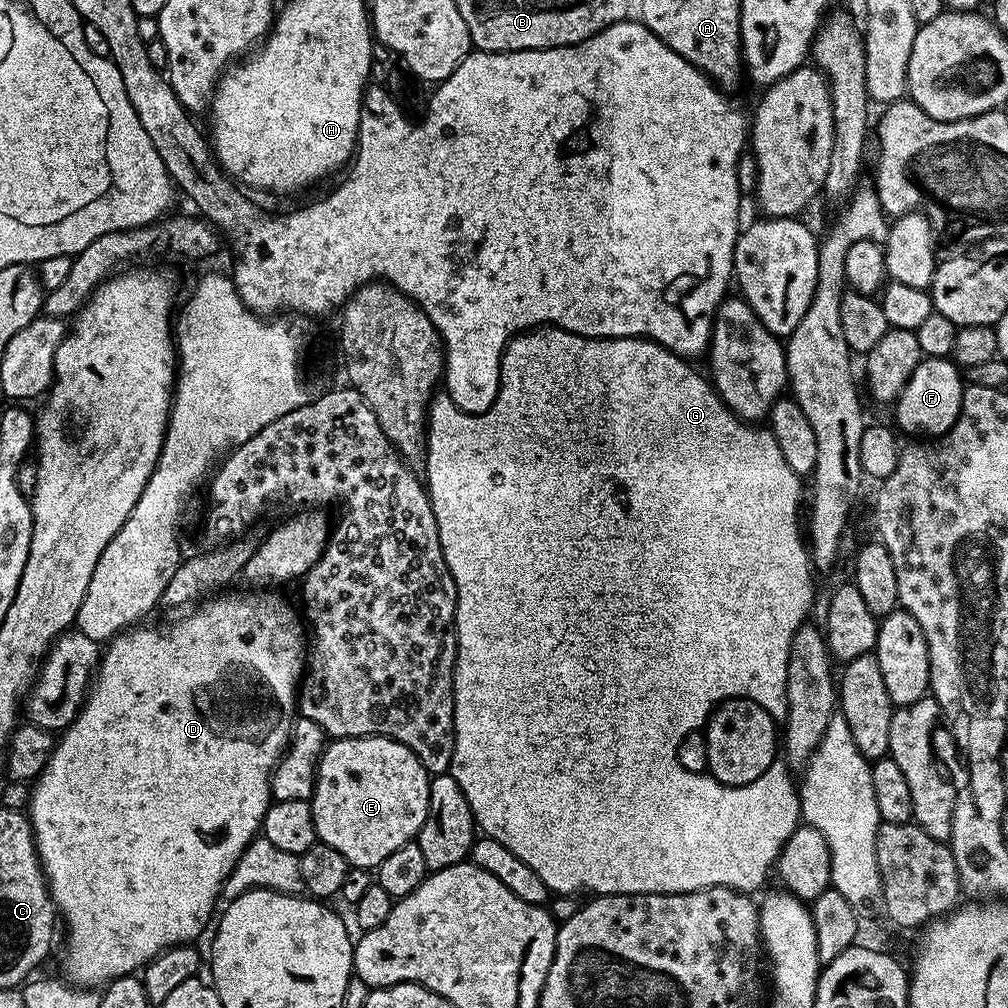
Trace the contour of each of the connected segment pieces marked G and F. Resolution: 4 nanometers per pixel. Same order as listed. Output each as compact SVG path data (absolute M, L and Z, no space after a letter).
M541 326L541 327L539 327L539 328L537 328L537 329L535 329L535 330L529 330L529 331L527 331L527 332L522 332L522 333L520 333L520 335L518 335L518 336L513 336L513 337L512 337L512 341L511 341L511 342L509 342L509 344L508 344L508 347L507 347L507 348L505 348L505 350L504 350L504 357L503 357L503 358L501 358L501 360L500 360L500 389L499 389L499 390L498 390L498 394L497 394L497 395L496 395L496 400L495 400L495 402L493 402L493 404L492 404L492 409L490 409L490 410L489 410L489 412L483 412L483 413L482 413L482 414L478 414L478 415L477 415L477 416L475 416L475 415L474 415L474 414L470 414L470 413L469 413L469 412L464 412L464 411L462 411L462 409L461 409L461 408L459 408L459 407L458 407L458 406L454 406L454 402L453 402L453 401L452 401L452 400L451 400L451 398L449 398L449 396L448 396L448 395L446 395L446 394L440 394L440 395L437 395L437 396L436 396L436 397L435 397L435 399L433 399L433 400L432 400L432 401L431 401L431 403L429 403L429 405L428 405L428 407L427 407L427 409L426 409L426 417L427 417L427 416L428 416L428 424L427 424L427 420L426 420L426 451L425 451L425 453L424 453L424 467L423 467L423 469L422 469L422 472L423 472L423 475L424 475L424 474L426 474L426 475L428 475L428 480L427 480L427 478L426 478L426 487L427 487L427 489L428 489L428 497L430 497L430 499L432 499L432 509L433 509L433 510L434 510L434 518L435 518L435 519L436 519L436 521L437 521L437 522L438 522L438 538L439 538L439 539L440 539L440 545L441 545L441 546L442 546L442 554L443 554L443 555L444 555L444 557L445 557L445 558L446 558L446 566L447 566L447 567L448 567L448 569L449 569L449 570L450 570L450 574L451 574L451 575L452 575L452 577L453 577L453 578L454 578L454 582L455 582L455 583L456 583L456 669L455 669L455 670L453 670L453 672L452 672L452 693L453 693L453 694L454 694L454 730L455 730L455 731L456 731L456 741L455 741L455 742L454 742L454 754L453 754L453 755L452 755L452 766L451 766L451 769L450 769L450 775L451 775L451 776L452 776L452 777L453 777L453 778L454 778L454 782L458 782L458 786L462 786L462 794L466 794L466 802L470 802L470 810L471 810L471 811L472 811L472 818L473 818L473 820L475 820L475 821L476 821L476 826L477 826L477 829L479 829L479 831L480 831L480 832L481 832L481 833L483 833L483 835L484 835L484 836L485 836L485 837L487 837L487 839L490 839L490 840L493 840L493 841L494 841L494 842L502 842L502 846L506 846L506 850L510 850L510 854L518 854L518 858L522 858L522 862L526 862L526 866L530 866L530 870L534 870L534 874L538 874L538 878L542 878L542 882L543 882L543 883L544 883L544 885L546 885L546 886L547 886L547 887L548 887L548 891L549 891L549 893L552 893L552 894L572 894L572 893L568 893L568 892L576 892L576 891L578 891L578 890L579 890L579 888L589 888L589 890L590 890L590 891L592 891L592 894L595 894L595 895L596 895L596 896L645 896L645 895L646 895L646 894L658 894L658 895L659 895L659 896L665 896L665 895L666 895L666 894L678 894L678 893L679 893L679 892L701 892L701 890L703 890L703 889L704 889L704 888L732 888L732 889L733 889L733 890L735 890L735 892L746 892L746 893L748 893L748 848L764 848L764 868L767 868L767 869L768 869L768 870L769 870L769 871L770 871L770 872L772 872L772 871L773 871L773 868L774 868L774 865L775 865L775 864L776 864L776 863L777 863L777 861L779 861L779 859L780 859L780 851L781 851L781 850L782 850L782 849L783 849L783 848L784 848L784 844L785 844L785 843L786 843L786 842L787 842L787 841L788 841L788 840L789 840L789 839L790 839L790 838L791 838L791 836L792 836L792 831L793 831L793 830L794 830L794 829L796 829L796 828L797 828L797 826L798 826L798 825L799 825L799 824L800 824L800 823L801 823L801 820L800 820L800 800L799 800L799 798L798 798L798 797L796 797L796 784L795 784L795 782L794 782L794 781L792 781L792 776L791 776L791 774L790 774L790 773L788 773L788 771L790 771L790 768L789 768L789 765L788 765L788 764L787 764L787 763L784 763L784 762L777 762L777 763L774 763L774 764L772 764L772 765L770 765L770 766L769 766L769 767L768 767L768 769L767 769L767 770L766 770L766 771L765 771L765 772L763 772L763 774L761 774L761 775L760 775L760 776L759 776L759 777L758 777L758 778L757 778L757 780L755 780L755 781L754 781L754 782L750 782L750 783L749 783L749 784L723 784L723 783L722 783L722 782L718 782L718 781L717 781L717 780L716 780L716 779L714 779L714 778L713 778L713 777L712 777L712 776L711 776L711 774L705 774L705 773L702 773L702 772L691 772L691 771L690 771L690 770L682 770L682 766L681 766L681 765L680 765L680 763L679 763L679 762L678 762L678 758L677 758L677 757L676 757L676 755L677 755L677 754L678 754L678 746L679 746L679 745L680 745L680 743L681 743L681 742L682 742L682 738L686 738L686 734L690 734L690 733L691 733L691 732L698 732L698 731L701 731L701 729L703 729L703 728L704 728L704 727L705 727L705 725L707 725L707 722L708 722L708 717L709 717L709 716L711 716L711 715L712 715L712 713L713 713L713 712L715 712L715 711L716 711L716 709L717 709L717 708L719 708L719 707L720 707L720 705L721 705L721 704L723 704L723 703L724 703L724 701L726 701L726 700L743 700L743 699L745 699L745 700L749 700L749 701L750 701L750 702L754 702L754 703L755 703L755 704L757 704L757 705L758 705L758 706L762 706L762 710L766 710L766 712L767 712L767 713L770 713L770 714L771 714L771 716L772 716L772 719L773 719L773 720L775 720L775 721L777 721L777 722L784 722L784 721L787 721L787 719L788 719L788 703L787 703L787 702L786 702L786 670L787 670L787 669L788 669L788 659L789 659L789 658L790 658L790 642L791 642L791 641L792 641L792 639L793 639L793 638L794 638L794 634L795 634L795 633L796 633L796 632L797 632L797 630L799 630L799 629L800 629L800 625L801 625L801 624L803 624L803 623L805 623L805 621L807 621L807 620L808 620L808 619L809 619L809 616L808 616L808 611L810 611L810 610L811 610L811 608L812 608L812 572L813 572L813 573L814 573L814 568L813 568L813 565L812 565L812 564L811 564L811 563L810 563L810 552L809 552L809 549L808 549L808 548L807 548L807 547L806 547L806 540L805 540L805 537L804 537L804 540L803 540L803 538L802 538L802 537L800 537L800 528L801 528L801 532L802 532L802 516L801 516L801 520L800 520L800 484L802 484L802 477L801 477L801 476L799 476L799 475L798 475L798 474L794 474L794 470L790 470L790 465L789 465L789 463L787 463L787 462L786 462L786 460L785 460L785 459L784 459L784 457L783 457L783 454L782 454L782 451L781 451L781 450L779 450L779 446L778 446L778 442L776 442L776 441L775 441L775 438L774 438L774 434L773 434L773 433L772 433L772 431L769 431L769 429L768 429L768 428L767 428L767 427L764 427L764 426L757 426L757 425L756 425L756 424L755 424L755 423L752 423L752 422L748 422L748 423L745 423L745 421L743 421L743 420L741 420L741 419L740 419L740 417L739 417L739 416L737 416L737 415L736 415L736 413L734 413L734 412L732 412L732 411L730 411L730 409L729 409L729 408L728 408L728 405L727 405L727 404L725 404L725 403L724 403L724 401L723 401L723 400L721 400L721 399L720 399L720 397L719 397L719 396L717 396L717 395L716 395L716 390L715 390L715 388L713 388L713 387L712 387L712 385L711 385L711 383L709 383L709 381L708 381L708 380L707 380L707 379L705 379L705 377L704 377L704 380L703 380L703 378L702 378L702 377L700 377L700 376L699 376L699 374L698 374L698 373L696 373L696 372L695 372L695 370L694 370L694 369L692 369L692 368L691 368L691 366L690 366L690 365L688 365L688 364L691 364L691 363L689 363L689 361L688 361L688 360L687 360L687 359L684 359L684 358L681 358L681 357L678 357L678 356L676 356L676 355L674 355L674 354L673 354L673 353L672 353L672 352L671 352L671 351L670 351L670 350L666 350L666 349L665 349L665 348L663 348L663 347L662 347L662 345L661 345L661 344L657 344L657 343L656 343L656 341L654 341L654 340L645 340L645 339L643 339L643 338L637 338L637 337L635 337L635 336L625 336L625 337L623 337L623 338L597 338L597 337L594 337L594 336L579 336L579 335L578 335L578 334L574 334L574 333L573 333L573 332L567 332L567 330L566 330L566 329L564 329L564 328L558 328L558 327L555 327L555 326L552 326L552 327L549 327L549 328L547 328L547 327L544 327L544 326Z
M924 358L910 374L910 382L902 394L894 401L896 408L895 427L908 438L939 438L944 436L956 424L962 410L962 398L966 387L961 369L948 358Z

